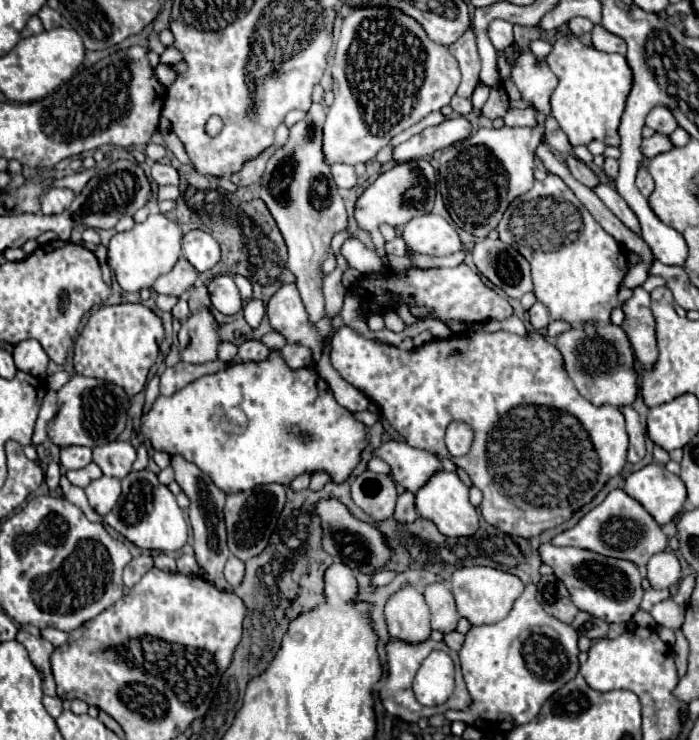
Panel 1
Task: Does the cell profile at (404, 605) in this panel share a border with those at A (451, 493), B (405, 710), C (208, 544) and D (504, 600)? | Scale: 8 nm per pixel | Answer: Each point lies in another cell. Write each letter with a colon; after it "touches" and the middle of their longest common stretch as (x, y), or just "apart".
A: apart
B: touches (409, 642)
C: apart
D: apart

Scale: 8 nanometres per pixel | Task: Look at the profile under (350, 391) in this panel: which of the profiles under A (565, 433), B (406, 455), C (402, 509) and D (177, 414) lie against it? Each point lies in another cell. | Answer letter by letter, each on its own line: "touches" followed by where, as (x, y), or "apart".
A: touches (344, 378)
B: apart
C: apart
D: touches (332, 392)

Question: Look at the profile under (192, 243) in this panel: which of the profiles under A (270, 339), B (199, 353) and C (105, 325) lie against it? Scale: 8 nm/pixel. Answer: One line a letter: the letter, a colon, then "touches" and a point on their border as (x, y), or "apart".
A: apart
B: apart
C: apart

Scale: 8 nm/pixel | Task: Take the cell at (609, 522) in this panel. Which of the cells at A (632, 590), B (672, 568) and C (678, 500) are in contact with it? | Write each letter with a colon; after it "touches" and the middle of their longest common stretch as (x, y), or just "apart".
A: touches (596, 552)
B: touches (655, 554)
C: touches (642, 506)

